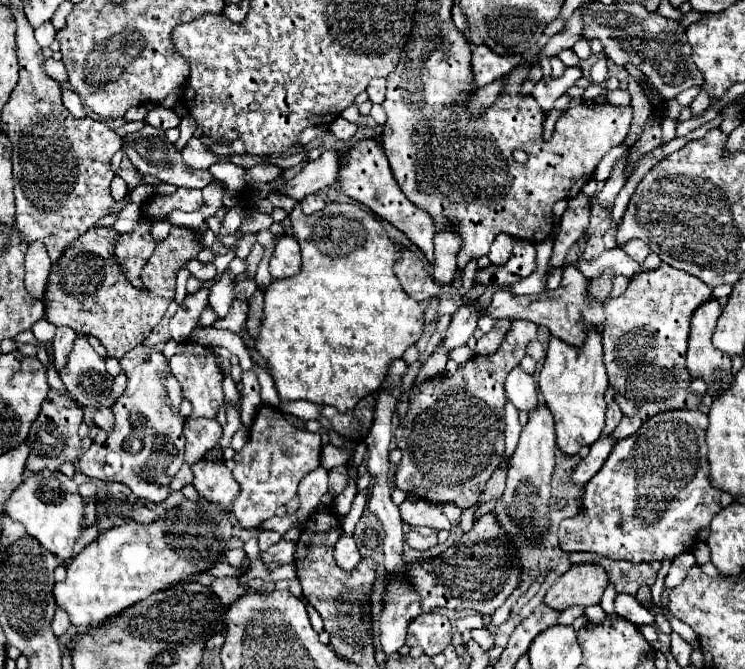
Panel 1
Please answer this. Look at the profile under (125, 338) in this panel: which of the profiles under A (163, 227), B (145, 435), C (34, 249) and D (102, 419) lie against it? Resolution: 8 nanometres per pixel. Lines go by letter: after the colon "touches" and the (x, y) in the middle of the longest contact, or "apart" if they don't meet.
A: touches (167, 236)
B: touches (131, 350)
C: touches (48, 282)
D: apart

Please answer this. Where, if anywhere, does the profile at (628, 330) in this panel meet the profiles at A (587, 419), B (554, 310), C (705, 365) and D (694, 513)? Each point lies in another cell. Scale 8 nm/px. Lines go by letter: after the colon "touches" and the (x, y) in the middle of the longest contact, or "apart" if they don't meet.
A: touches (602, 358)
B: touches (605, 317)
C: touches (688, 337)
D: touches (670, 410)

